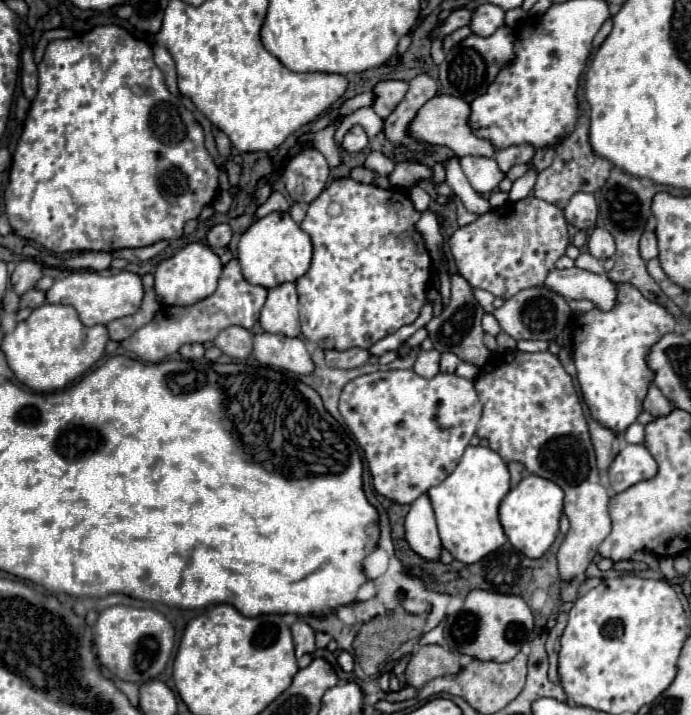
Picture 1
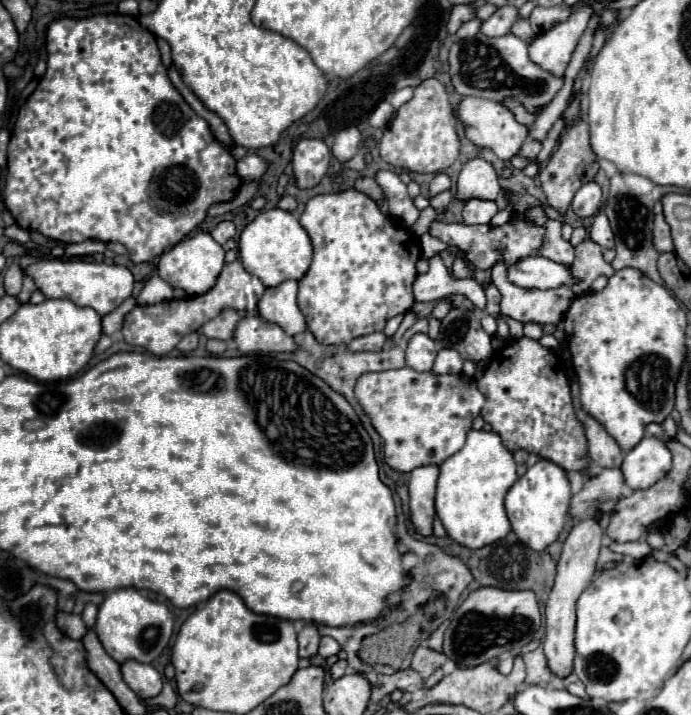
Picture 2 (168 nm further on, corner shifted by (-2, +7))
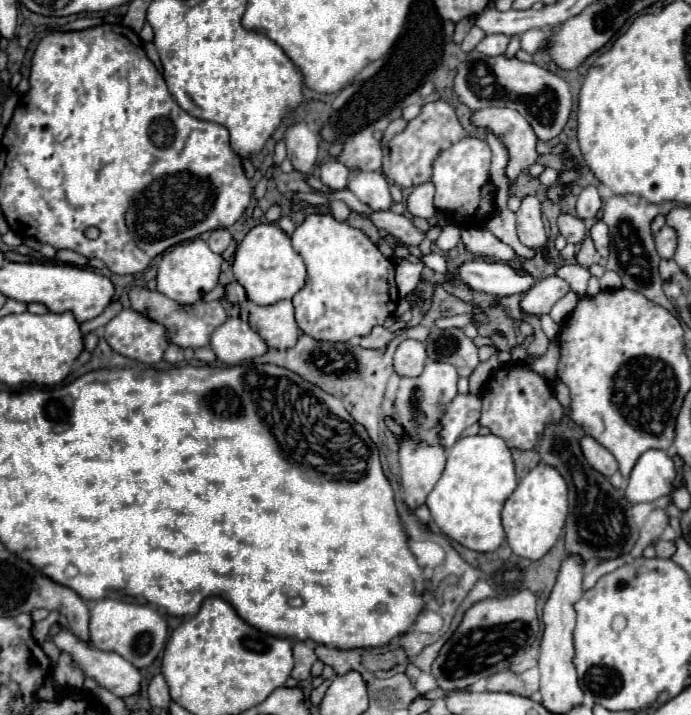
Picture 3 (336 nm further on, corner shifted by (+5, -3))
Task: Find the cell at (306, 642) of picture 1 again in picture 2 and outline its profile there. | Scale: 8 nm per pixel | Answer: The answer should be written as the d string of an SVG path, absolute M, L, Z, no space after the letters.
M307 623L299 633L299 657L311 659L313 655L317 655L319 641L321 641L321 635L317 633L317 627L313 623Z

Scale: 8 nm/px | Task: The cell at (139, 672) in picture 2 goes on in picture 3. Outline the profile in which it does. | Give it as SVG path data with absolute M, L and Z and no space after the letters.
M52 625L50 629L52 641L56 643L56 647L60 651L66 651L72 655L74 663L86 673L86 677L92 677L94 681L98 681L98 685L106 687L108 691L112 691L116 697L130 697L136 695L140 691L140 683L142 683L142 675L136 667L132 667L132 663L128 663L126 659L122 659L116 653L104 653L104 651L96 651L96 647L92 647L92 643L80 643L68 629L60 629L58 625Z

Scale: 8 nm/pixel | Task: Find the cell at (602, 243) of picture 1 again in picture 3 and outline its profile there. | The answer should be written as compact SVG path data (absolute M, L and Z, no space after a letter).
M596 221L592 227L590 227L590 239L594 241L594 247L596 247L596 251L602 255L602 257L608 257L608 227L606 227L606 223L604 221Z

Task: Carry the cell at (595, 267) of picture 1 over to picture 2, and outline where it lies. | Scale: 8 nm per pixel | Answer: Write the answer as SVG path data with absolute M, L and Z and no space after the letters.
M589 237L575 247L575 263L571 267L571 275L575 277L575 285L571 285L571 289L575 295L587 293L599 275L613 275L613 267L605 263L603 251L605 249L601 245L595 245L595 241Z

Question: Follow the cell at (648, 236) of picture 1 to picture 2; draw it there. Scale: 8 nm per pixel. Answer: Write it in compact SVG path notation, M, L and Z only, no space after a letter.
M655 215L655 229L653 229L653 243L657 251L673 251L671 227L667 225L663 215Z

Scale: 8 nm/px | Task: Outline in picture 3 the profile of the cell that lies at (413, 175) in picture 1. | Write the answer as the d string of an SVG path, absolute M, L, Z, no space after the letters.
M350 173L350 181L348 181L348 189L368 207L372 207L372 211L390 211L392 209L392 197L390 197L390 189L388 183L384 179L382 173Z

